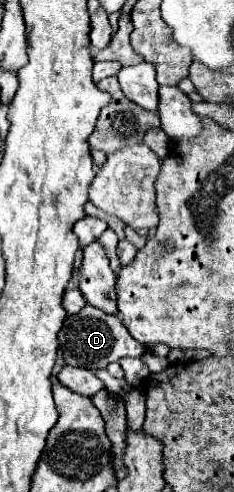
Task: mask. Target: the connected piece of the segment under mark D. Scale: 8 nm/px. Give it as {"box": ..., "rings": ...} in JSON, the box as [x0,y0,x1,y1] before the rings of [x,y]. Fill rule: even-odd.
{"box":[58,304,146,370],"rings":[[[86,304],[84,310],[80,310],[80,314],[66,316],[64,326],[58,332],[58,340],[60,340],[60,348],[64,352],[66,364],[90,368],[90,370],[106,368],[110,362],[118,362],[124,356],[140,358],[146,352],[146,348],[128,334],[126,326],[116,316],[110,316],[90,304]]]}

